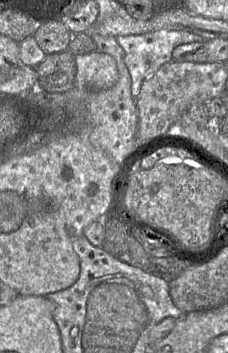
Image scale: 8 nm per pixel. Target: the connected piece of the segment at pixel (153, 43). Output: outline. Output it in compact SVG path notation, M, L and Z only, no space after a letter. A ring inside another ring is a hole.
M168 29L116 38L124 50L124 61L131 76L131 93L134 99L138 97L143 81L163 64L173 60L175 47L205 41L201 36L188 31Z

